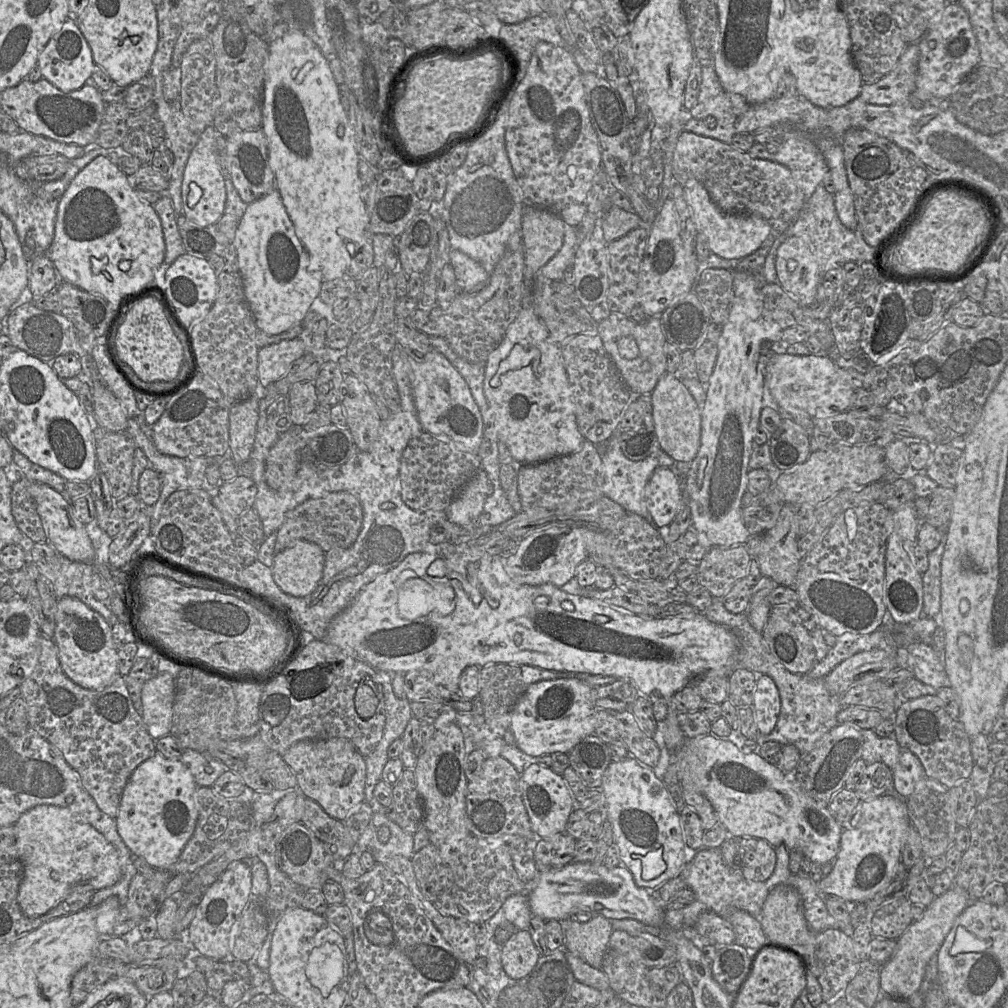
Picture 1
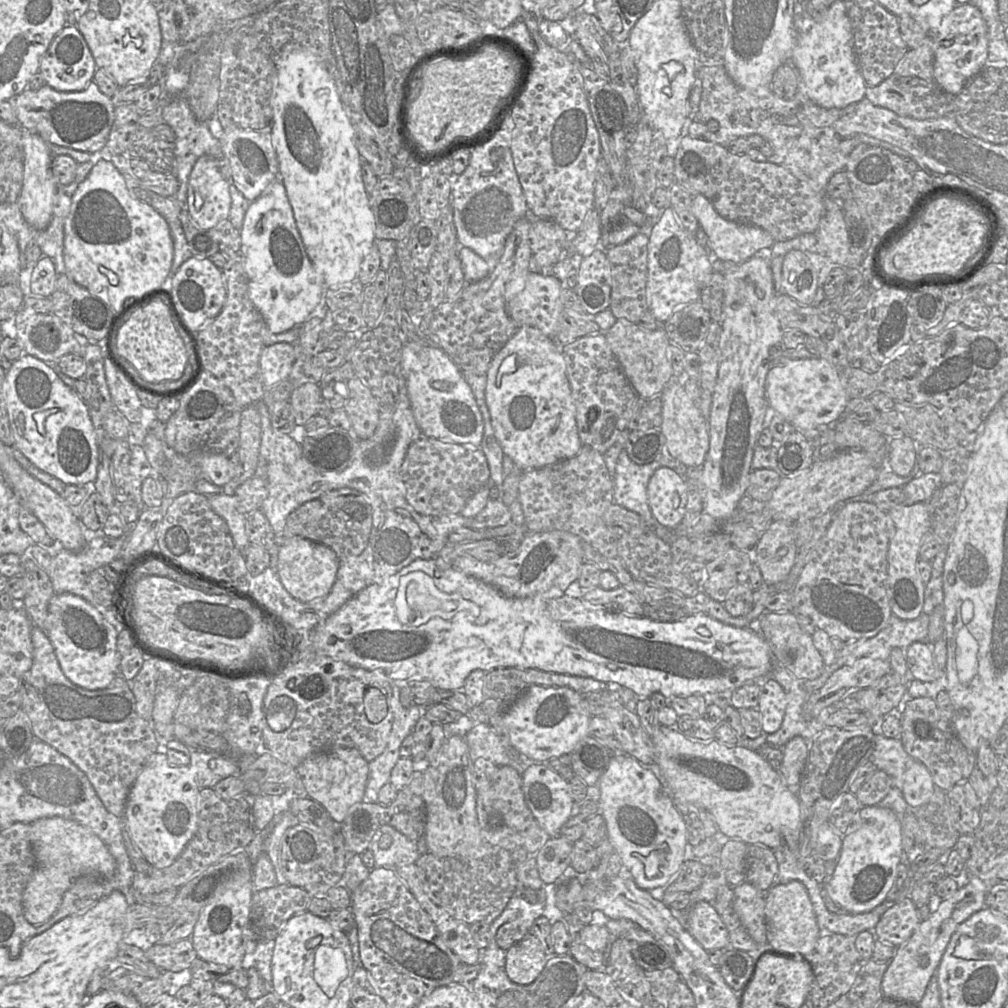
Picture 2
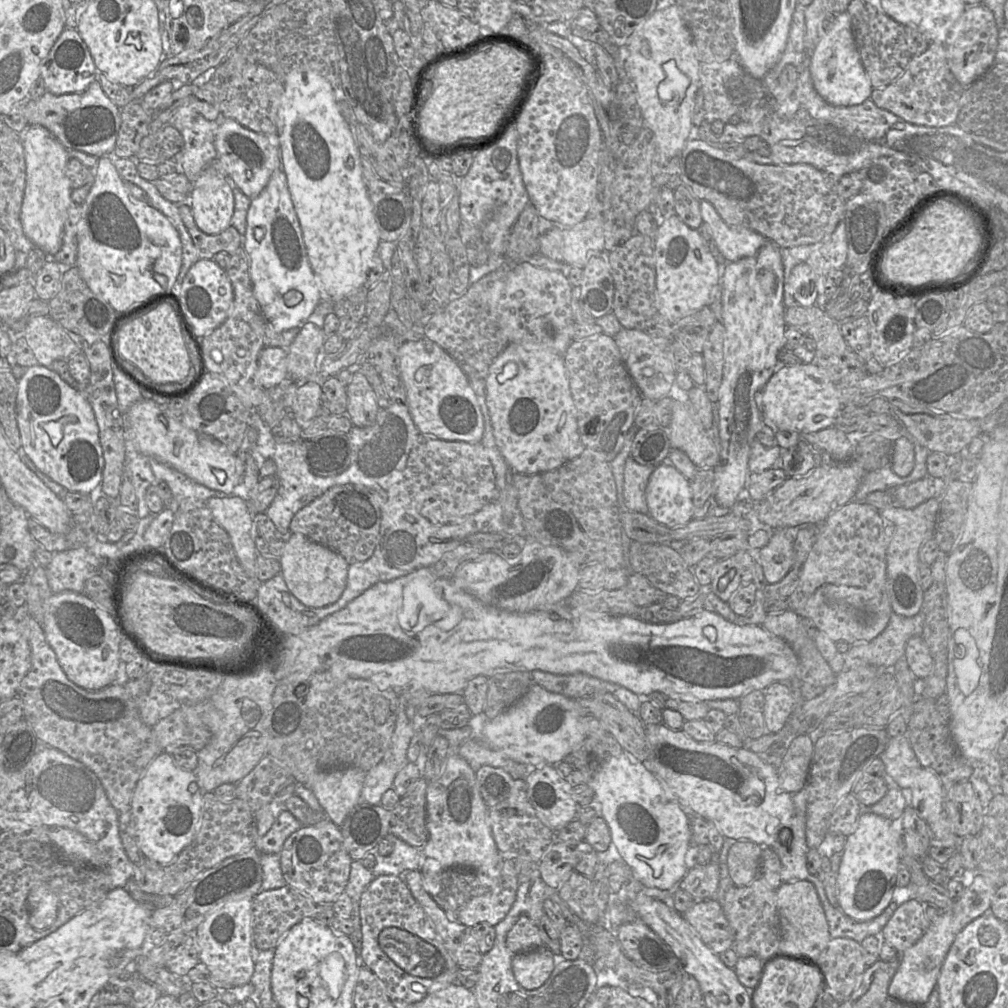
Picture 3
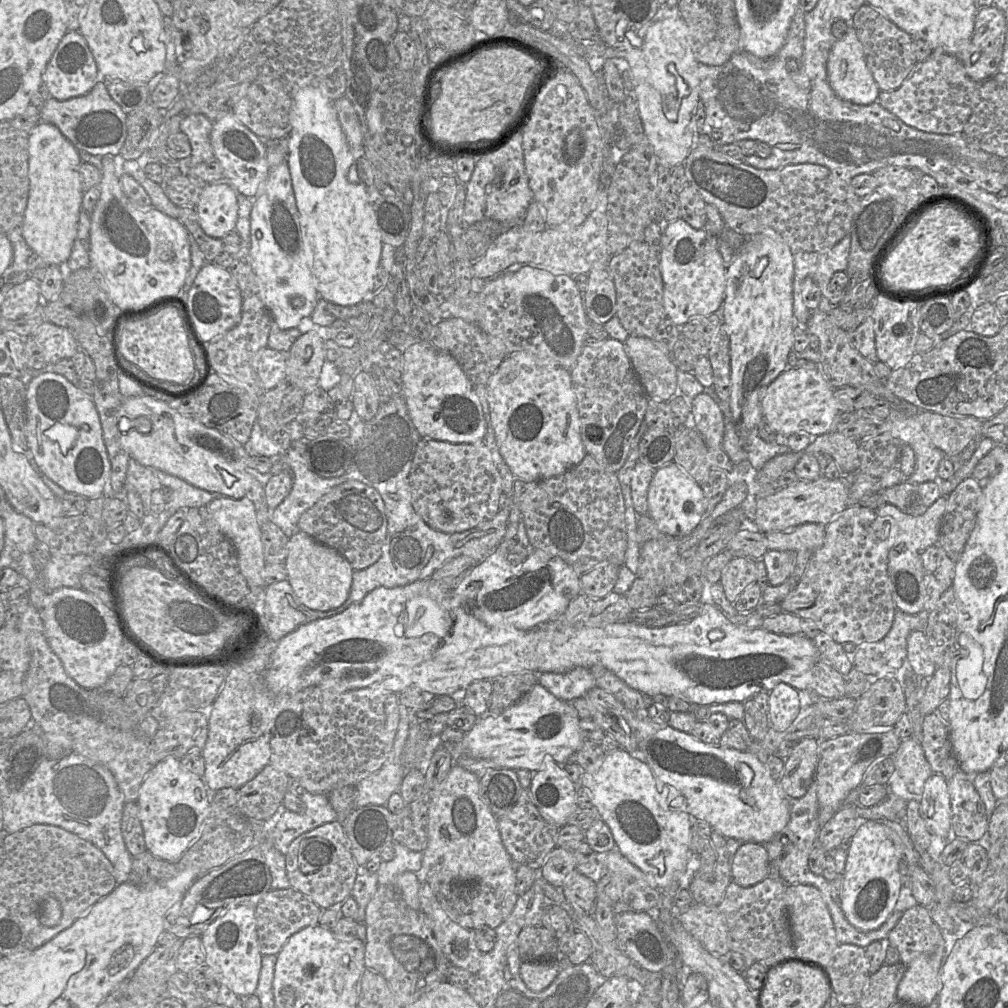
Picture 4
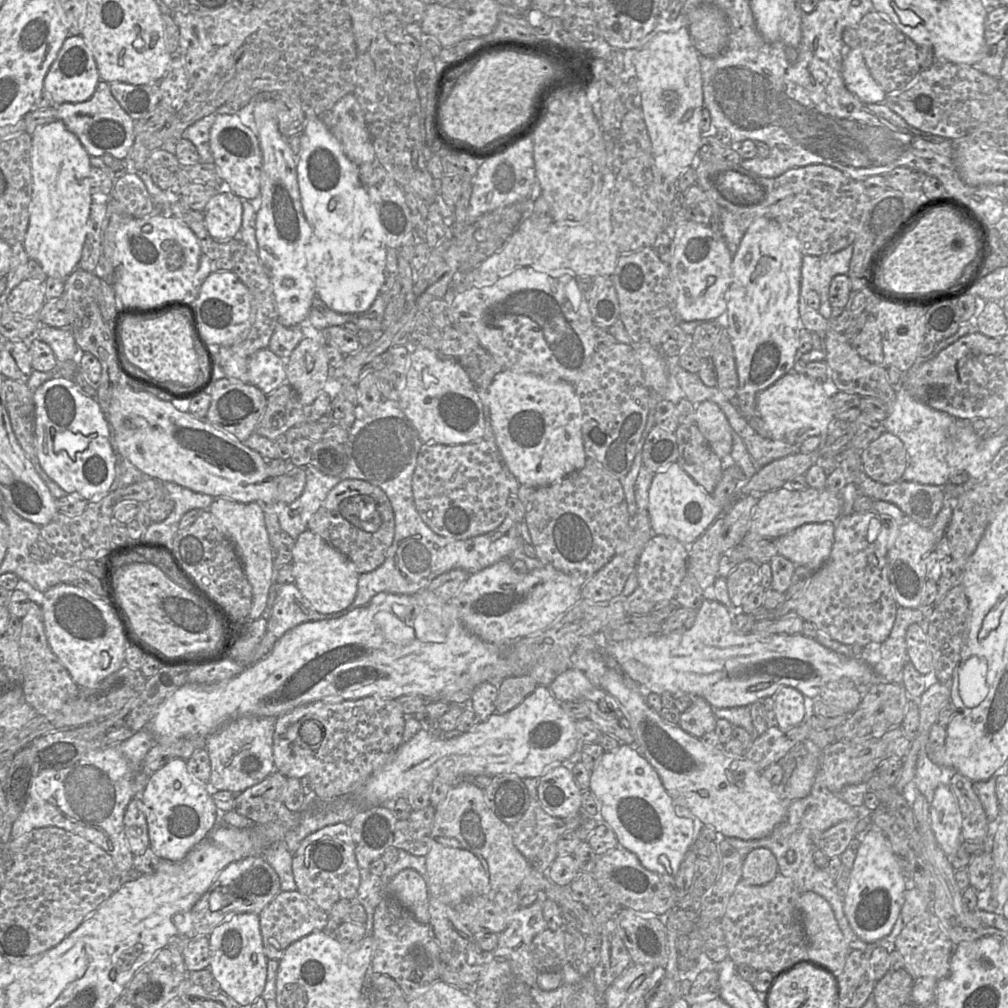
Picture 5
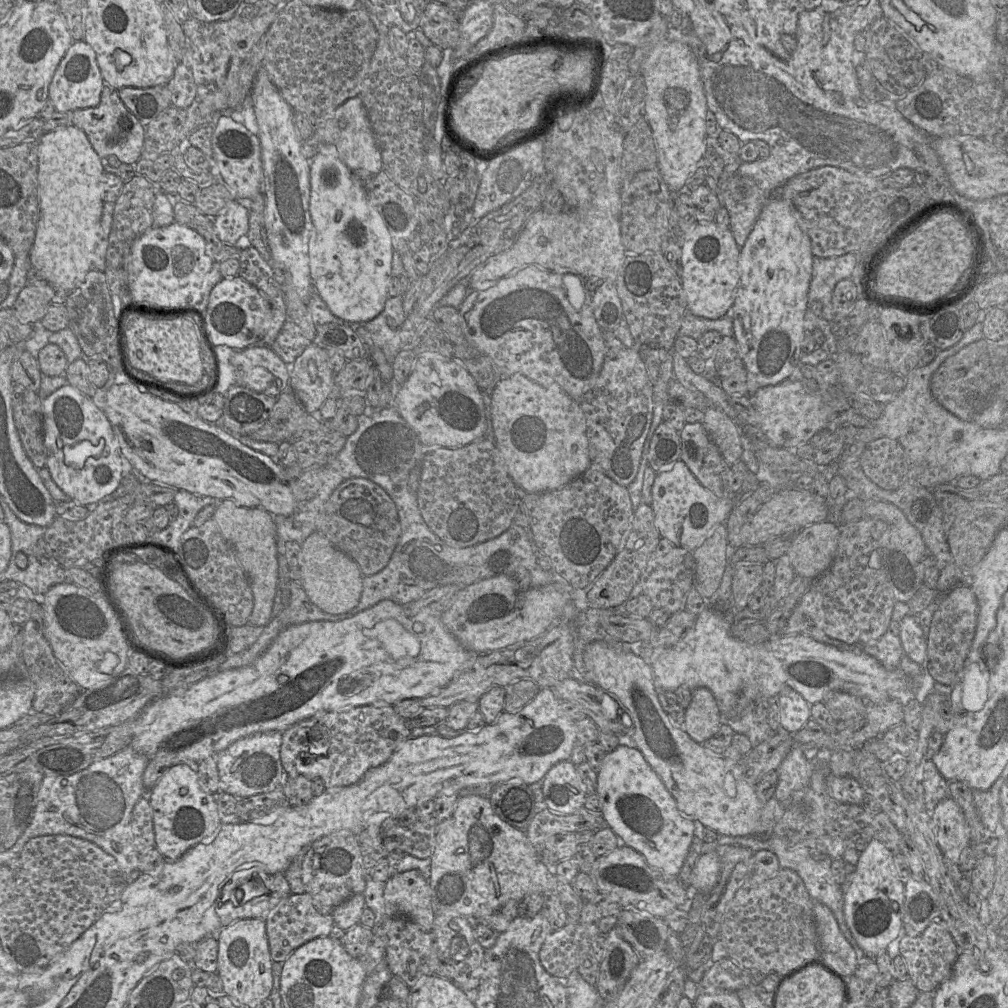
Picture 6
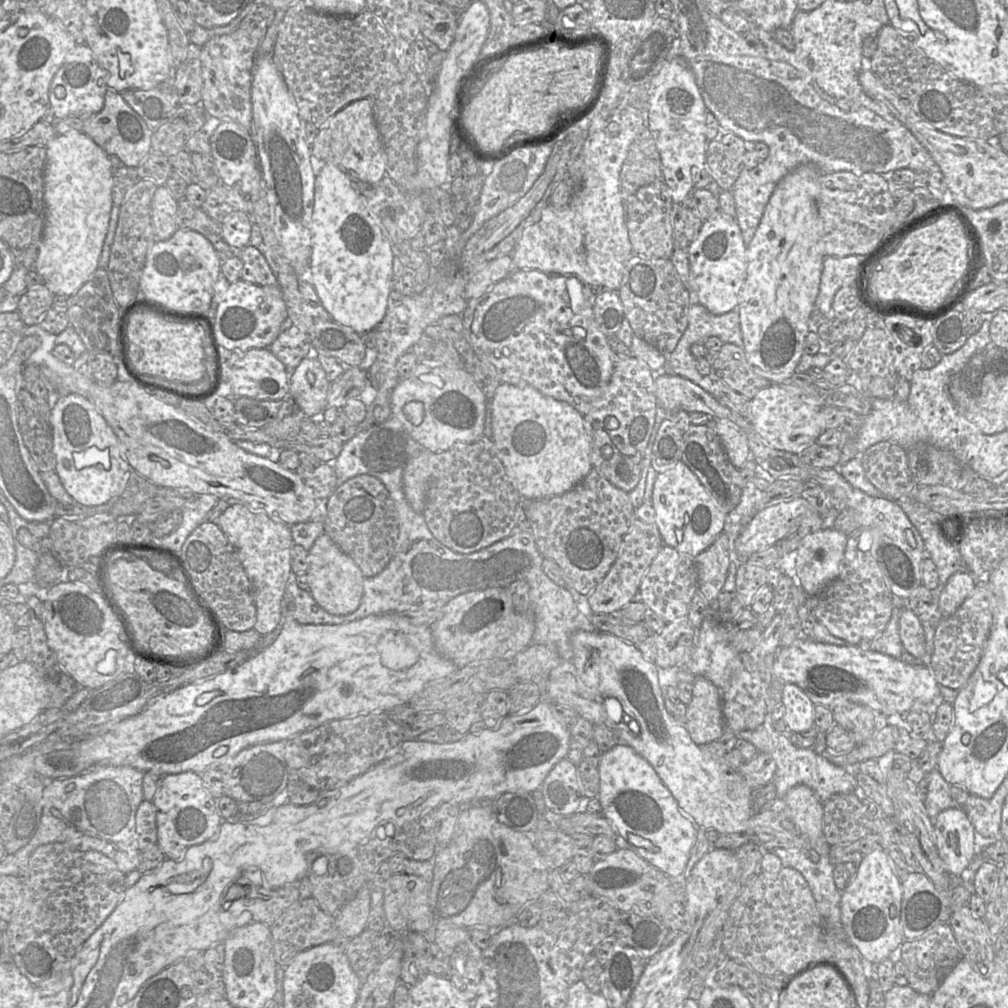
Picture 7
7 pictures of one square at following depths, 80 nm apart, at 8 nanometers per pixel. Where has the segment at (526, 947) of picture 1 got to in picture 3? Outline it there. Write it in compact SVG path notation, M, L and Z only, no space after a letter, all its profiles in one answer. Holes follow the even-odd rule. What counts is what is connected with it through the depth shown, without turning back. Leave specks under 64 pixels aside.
M546 947L517 953L512 959L512 972L517 983L527 990L541 987L551 975L558 957Z

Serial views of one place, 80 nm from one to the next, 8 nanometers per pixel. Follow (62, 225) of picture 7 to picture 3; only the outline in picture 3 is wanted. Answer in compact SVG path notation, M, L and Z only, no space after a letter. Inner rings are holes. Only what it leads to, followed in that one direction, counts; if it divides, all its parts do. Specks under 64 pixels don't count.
M29 125L24 132L19 132L24 147L26 162L26 184L20 212L20 220L26 236L41 248L49 258L54 256L61 248L64 235L67 211L72 201L72 186L65 174L65 166L70 156L68 150L41 125Z

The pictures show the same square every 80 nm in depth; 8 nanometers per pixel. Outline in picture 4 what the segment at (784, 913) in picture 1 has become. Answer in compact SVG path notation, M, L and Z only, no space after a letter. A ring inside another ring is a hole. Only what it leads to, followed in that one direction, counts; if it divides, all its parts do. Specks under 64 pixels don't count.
M788 885L786 905L789 927L793 935L795 958L825 968L830 963L839 942L822 894L811 885Z

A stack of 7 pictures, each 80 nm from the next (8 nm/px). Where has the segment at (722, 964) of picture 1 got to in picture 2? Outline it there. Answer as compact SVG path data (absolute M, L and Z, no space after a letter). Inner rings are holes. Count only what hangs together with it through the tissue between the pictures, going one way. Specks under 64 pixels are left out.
M730 946L728 948L720 948L720 949L723 949L724 953L720 958L718 970L722 975L726 984L734 992L741 993L753 975L755 963L752 957L745 951L738 950Z

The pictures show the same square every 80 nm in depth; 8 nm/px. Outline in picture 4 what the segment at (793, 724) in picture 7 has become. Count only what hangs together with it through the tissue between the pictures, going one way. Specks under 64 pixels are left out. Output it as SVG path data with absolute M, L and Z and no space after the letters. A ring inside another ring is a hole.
M780 683L769 692L769 727L784 731L794 722L801 709L799 691Z

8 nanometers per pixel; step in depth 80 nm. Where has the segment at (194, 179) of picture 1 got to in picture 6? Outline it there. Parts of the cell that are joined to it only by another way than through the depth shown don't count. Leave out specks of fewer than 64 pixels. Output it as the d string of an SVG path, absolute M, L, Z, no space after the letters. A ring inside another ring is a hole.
M236 199L229 202L213 218L213 224L215 232L222 242L235 245L240 238L247 236L249 212Z

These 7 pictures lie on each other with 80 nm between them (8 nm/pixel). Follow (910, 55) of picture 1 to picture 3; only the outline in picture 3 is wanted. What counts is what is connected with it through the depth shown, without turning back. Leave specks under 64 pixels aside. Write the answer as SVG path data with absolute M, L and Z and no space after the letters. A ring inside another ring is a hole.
M930 42L928 49L910 59L904 73L884 88L873 89L870 99L907 122L930 127L956 124L965 87L955 78L946 57L945 44Z

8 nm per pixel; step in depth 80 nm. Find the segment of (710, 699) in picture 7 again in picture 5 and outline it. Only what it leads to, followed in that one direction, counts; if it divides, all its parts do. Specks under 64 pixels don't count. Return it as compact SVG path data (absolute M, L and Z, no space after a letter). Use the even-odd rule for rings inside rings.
M693 696L689 708L681 713L678 726L700 739L705 733L715 730L716 721L714 708L701 696Z

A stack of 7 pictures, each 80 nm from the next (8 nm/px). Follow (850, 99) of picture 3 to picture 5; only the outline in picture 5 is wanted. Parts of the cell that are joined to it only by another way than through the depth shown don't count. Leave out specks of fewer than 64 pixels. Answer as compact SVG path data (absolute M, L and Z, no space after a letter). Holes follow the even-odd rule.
M846 48L842 63L842 77L847 89L865 103L884 103L887 93L872 76L862 49Z

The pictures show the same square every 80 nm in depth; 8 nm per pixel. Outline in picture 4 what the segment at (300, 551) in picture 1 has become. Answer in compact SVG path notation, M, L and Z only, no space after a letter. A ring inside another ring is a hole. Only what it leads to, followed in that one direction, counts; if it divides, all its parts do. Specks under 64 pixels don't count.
M303 531L289 537L287 557L284 561L287 581L300 602L315 611L339 608L349 597L354 569L336 550L314 540Z

